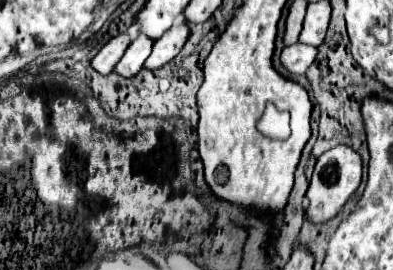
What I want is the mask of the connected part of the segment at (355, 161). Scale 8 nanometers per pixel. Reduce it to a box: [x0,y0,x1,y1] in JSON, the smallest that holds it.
[306,145,362,221]

